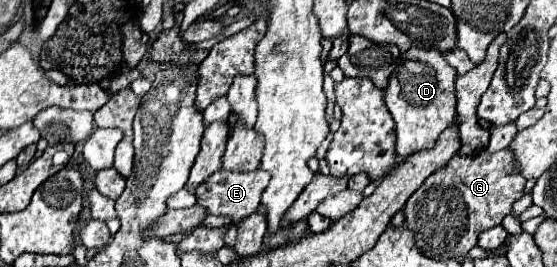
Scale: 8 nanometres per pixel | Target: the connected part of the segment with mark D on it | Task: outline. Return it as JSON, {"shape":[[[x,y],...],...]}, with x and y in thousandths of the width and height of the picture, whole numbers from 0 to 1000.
{"shape":[[[738,176],[720,191],[716,236],[691,326],[691,386],[713,461],[713,581],[734,588],[752,558],[774,558],[788,498],[813,468],[817,416],[817,288],[820,266],[795,221],[788,184]]]}

